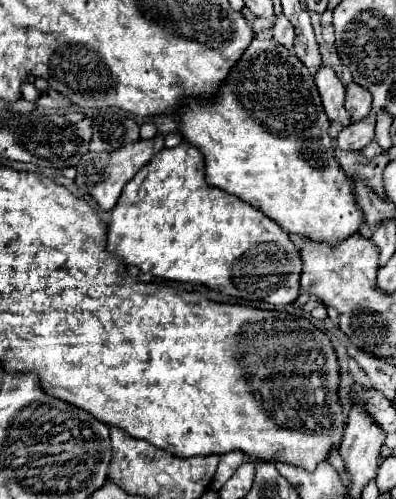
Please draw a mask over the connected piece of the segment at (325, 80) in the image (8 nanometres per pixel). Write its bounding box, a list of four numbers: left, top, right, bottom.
[315,65,351,123]

